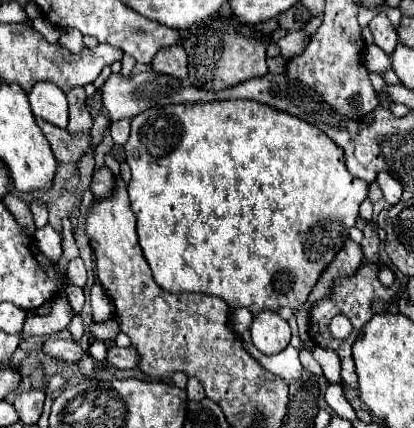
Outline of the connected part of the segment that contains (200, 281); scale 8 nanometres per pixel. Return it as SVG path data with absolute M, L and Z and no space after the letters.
M224 99L212 103L180 103L168 107L152 107L132 119L132 131L124 145L126 163L132 169L132 179L128 183L130 207L138 219L138 243L142 245L144 257L152 269L154 281L168 293L204 293L224 299L230 309L246 307L254 315L262 311L278 311L280 307L290 307L294 313L302 305L310 291L316 287L322 271L332 263L334 255L348 241L348 229L354 227L360 203L368 197L368 185L362 179L350 175L344 167L344 153L334 141L320 133L318 127L268 105L256 101Z

